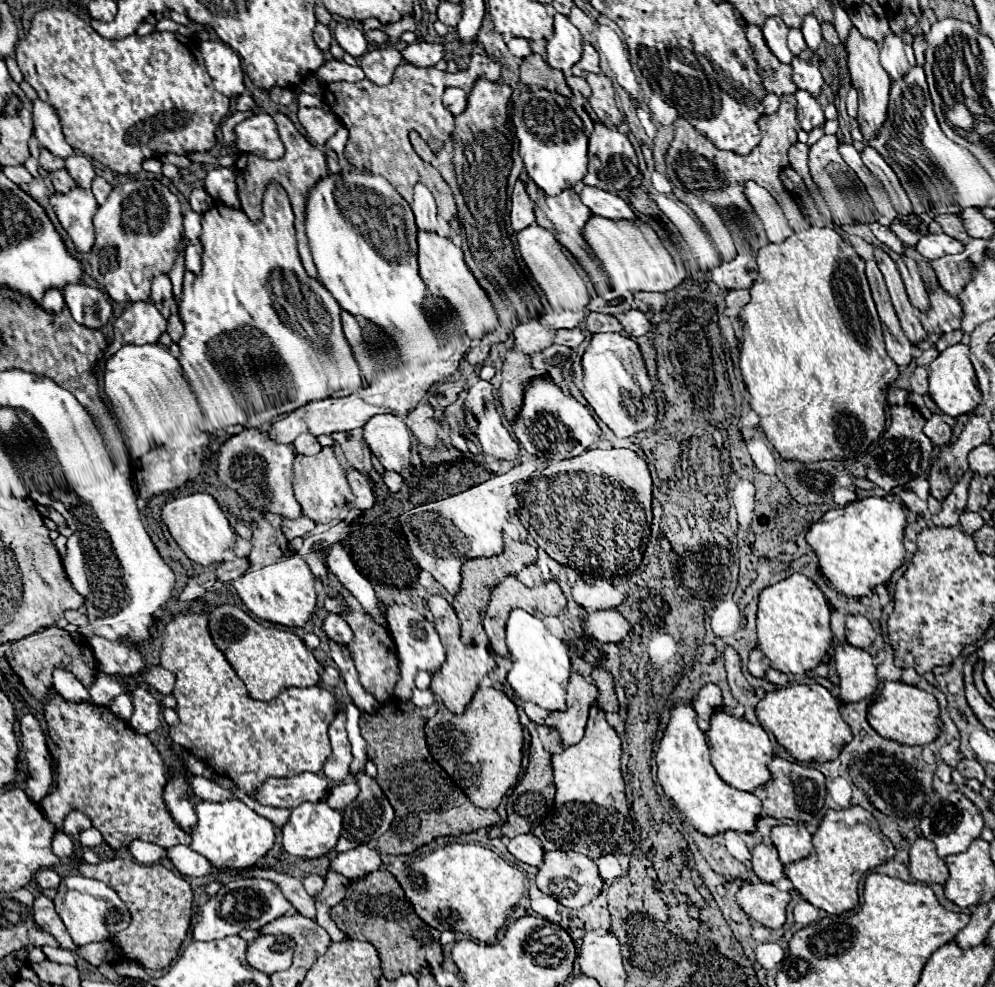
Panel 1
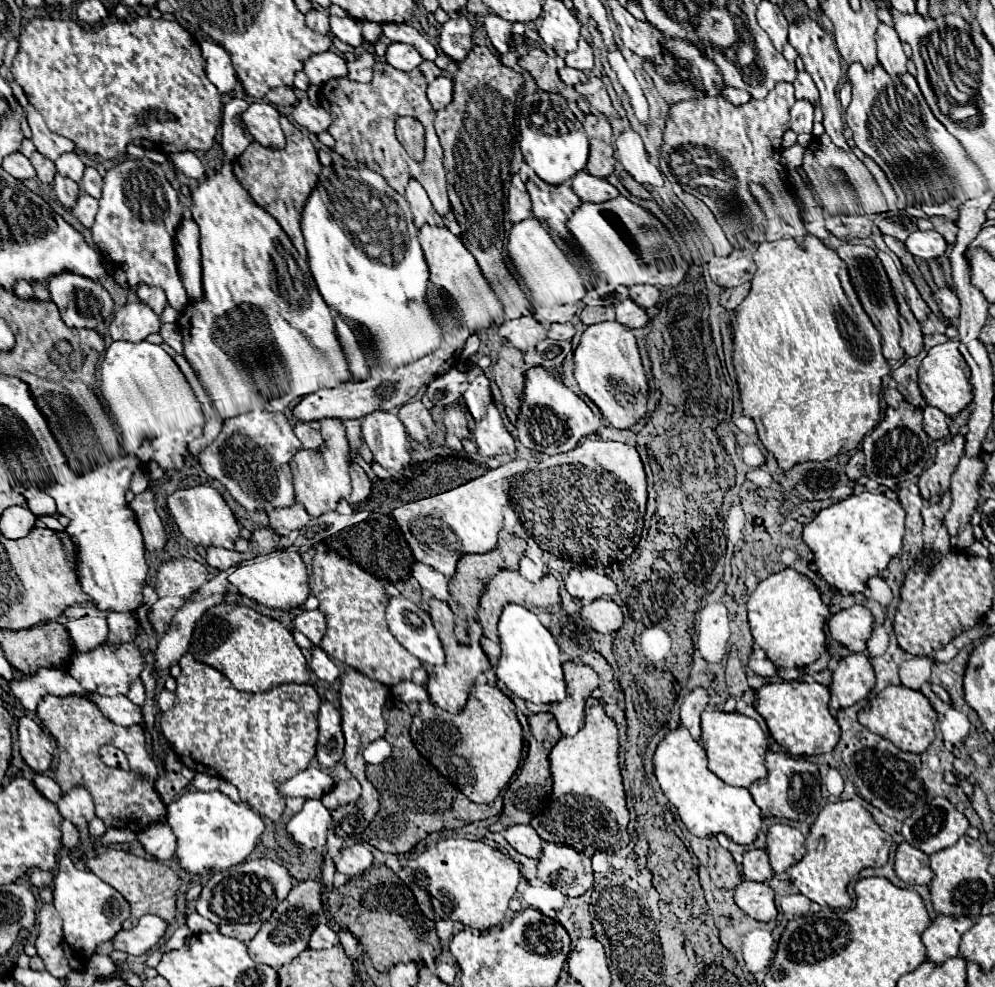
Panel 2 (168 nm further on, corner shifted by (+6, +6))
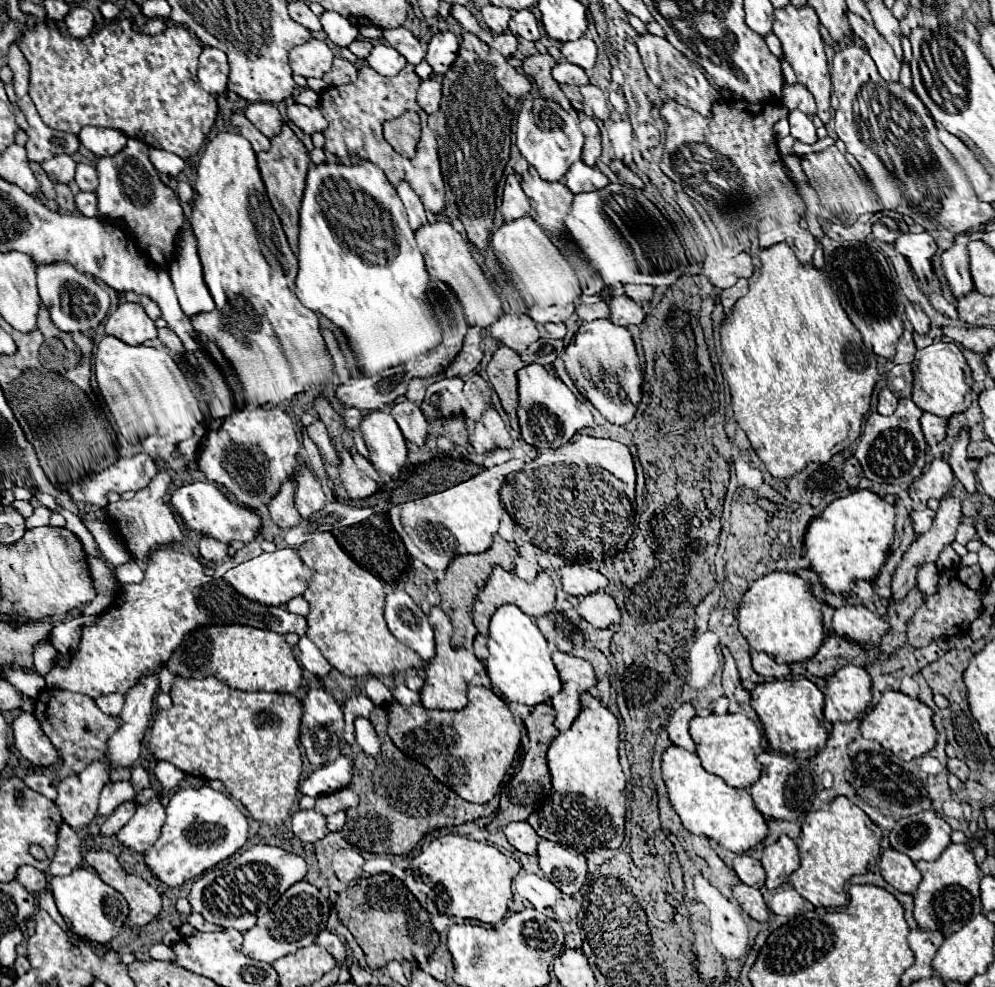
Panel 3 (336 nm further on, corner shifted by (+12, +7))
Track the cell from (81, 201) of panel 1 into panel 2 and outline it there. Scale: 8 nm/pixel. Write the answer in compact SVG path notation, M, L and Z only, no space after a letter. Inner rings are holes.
M82 194L80 198L78 198L78 202L76 202L76 206L72 208L72 212L74 212L74 216L84 224L84 226L92 226L94 224L94 216L96 216L96 212L98 212L98 200L96 198L92 198L92 196L88 196L88 194Z

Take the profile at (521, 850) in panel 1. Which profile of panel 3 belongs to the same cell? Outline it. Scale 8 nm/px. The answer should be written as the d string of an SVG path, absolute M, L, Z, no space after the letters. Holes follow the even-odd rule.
M522 821L522 823L508 823L504 827L504 835L506 835L508 843L514 849L518 849L520 853L526 853L526 855L534 855L536 853L540 837L536 835L536 831L526 821Z

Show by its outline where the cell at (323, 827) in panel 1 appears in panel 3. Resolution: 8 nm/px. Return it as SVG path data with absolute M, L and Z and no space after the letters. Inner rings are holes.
M316 809L296 811L292 815L292 831L300 841L316 843L318 839L324 839L324 835L328 833L326 817L322 813L316 813Z

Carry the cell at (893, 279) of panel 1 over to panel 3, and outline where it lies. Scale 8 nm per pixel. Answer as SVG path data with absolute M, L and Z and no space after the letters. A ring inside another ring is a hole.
M904 321L904 333L896 343L894 363L912 363L914 353L916 353L916 345L914 345L914 339L912 339L912 325L908 321Z

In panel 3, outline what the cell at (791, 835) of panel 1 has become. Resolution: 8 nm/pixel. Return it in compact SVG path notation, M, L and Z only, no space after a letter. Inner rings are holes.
M780 835L778 841L764 847L760 861L766 871L766 887L776 889L788 879L792 871L798 869L800 853L794 839L790 839L788 835Z

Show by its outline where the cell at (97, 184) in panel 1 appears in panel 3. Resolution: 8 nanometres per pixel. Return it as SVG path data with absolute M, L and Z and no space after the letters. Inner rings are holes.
M78 163L78 167L76 167L76 183L78 183L80 191L94 191L96 185L98 185L96 169L92 165Z

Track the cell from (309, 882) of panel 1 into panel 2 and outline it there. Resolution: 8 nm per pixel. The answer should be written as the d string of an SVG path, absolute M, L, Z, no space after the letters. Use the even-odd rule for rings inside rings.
M302 880L298 882L288 898L288 902L282 904L272 916L270 920L266 920L260 928L260 932L248 942L248 952L250 958L262 964L268 964L272 968L280 968L286 962L292 962L300 952L304 952L308 948L308 940L310 934L314 932L314 926L318 926L322 914L324 914L324 904L322 904L322 892L320 892L320 884L312 882L312 880Z

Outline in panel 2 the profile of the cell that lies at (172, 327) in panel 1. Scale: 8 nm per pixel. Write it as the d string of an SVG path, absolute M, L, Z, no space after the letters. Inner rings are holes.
M164 324L164 326L160 328L160 336L164 338L164 342L166 342L170 348L174 348L174 352L184 354L182 334L180 334L180 330L178 330L176 324Z

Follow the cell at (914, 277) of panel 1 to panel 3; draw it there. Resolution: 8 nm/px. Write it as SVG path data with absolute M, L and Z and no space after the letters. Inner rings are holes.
M908 303L908 305L906 305L906 315L908 315L908 321L912 323L912 327L914 327L916 333L920 333L920 335L928 333L928 329L930 329L930 319L928 319L928 315L926 315L922 309L916 309L914 303Z

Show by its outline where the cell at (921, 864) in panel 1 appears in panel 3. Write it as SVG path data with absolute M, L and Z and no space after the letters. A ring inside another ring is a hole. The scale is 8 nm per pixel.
M892 847L882 853L880 871L882 877L902 893L914 893L922 881L922 873L918 871L916 863Z

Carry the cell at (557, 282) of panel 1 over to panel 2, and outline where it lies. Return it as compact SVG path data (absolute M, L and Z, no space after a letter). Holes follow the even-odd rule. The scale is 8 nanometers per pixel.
M526 218L512 226L508 234L508 256L518 276L532 292L534 318L544 326L570 322L578 310L578 304L574 302L580 302L586 296L586 288L578 270L568 262L564 252L554 244L550 234L542 228L542 224L536 218Z

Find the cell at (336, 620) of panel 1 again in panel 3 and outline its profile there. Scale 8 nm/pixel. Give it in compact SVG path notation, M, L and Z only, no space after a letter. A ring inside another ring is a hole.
M172 549L154 551L150 555L148 569L144 573L144 581L138 585L124 585L120 597L134 597L134 599L116 603L110 611L106 611L98 617L98 623L94 627L84 627L80 647L70 657L70 665L56 667L54 671L48 673L48 677L46 677L48 687L84 693L92 699L96 699L100 695L108 695L108 693L122 693L124 695L150 667L168 661L168 657L180 645L180 641L184 639L184 635L188 631L196 629L198 625L208 625L210 621L214 621L216 625L242 623L242 625L252 625L258 629L270 629L270 631L276 631L280 635L296 633L302 637L308 631L306 617L294 615L282 607L266 607L262 603L248 601L246 597L236 593L236 589L232 589L232 585L228 585L224 579L208 577L202 571L202 565L194 557L182 555L182 553L172 551Z

